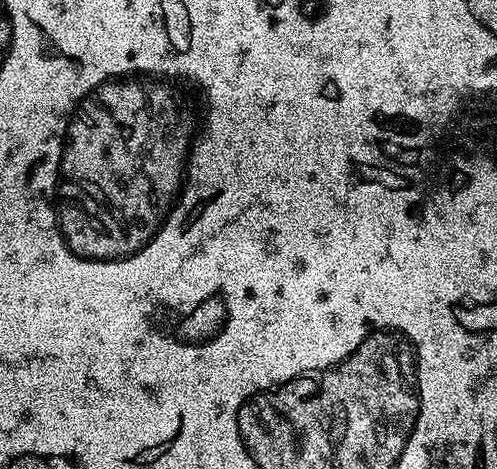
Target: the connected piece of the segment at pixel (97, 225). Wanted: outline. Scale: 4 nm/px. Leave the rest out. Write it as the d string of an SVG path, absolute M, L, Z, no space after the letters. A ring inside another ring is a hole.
M133 75L127 79L109 79L103 81L101 85L94 90L94 92L89 93L83 101L80 102L76 107L75 113L72 115L71 121L68 123L68 132L66 134L66 140L64 142L64 154L60 156L60 177L62 180L58 185L58 220L60 222L60 233L64 236L64 241L71 247L71 249L77 253L80 257L88 257L92 261L114 261L118 257L128 257L132 253L137 253L144 244L150 240L150 238L160 231L160 226L164 224L164 220L168 218L168 212L172 209L173 205L176 204L176 199L180 191L181 184L184 180L184 171L188 164L188 154L192 147L192 142L194 140L194 134L198 129L198 121L192 118L192 113L190 110L184 106L184 101L180 98L180 93L175 89L177 86L175 84L169 83L164 79L141 79L139 76Z

